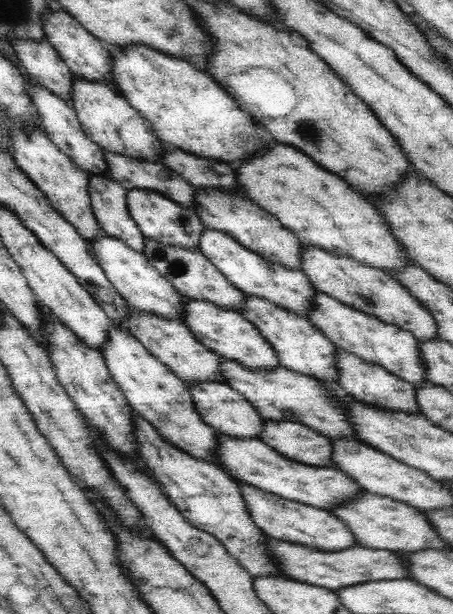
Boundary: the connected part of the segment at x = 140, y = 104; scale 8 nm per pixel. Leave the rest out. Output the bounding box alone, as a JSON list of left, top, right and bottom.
[109,47,258,167]

